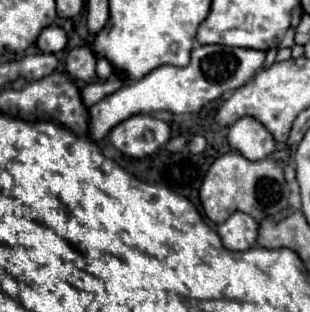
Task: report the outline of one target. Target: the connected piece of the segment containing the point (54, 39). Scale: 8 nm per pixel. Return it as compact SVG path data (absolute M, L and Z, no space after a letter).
M47 27L41 31L39 39L37 39L37 47L43 53L59 53L67 47L67 33L63 27Z

